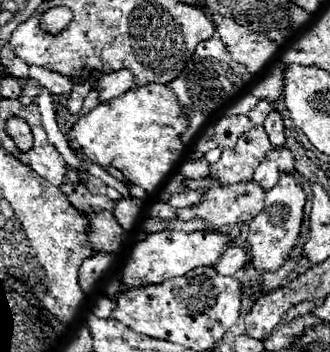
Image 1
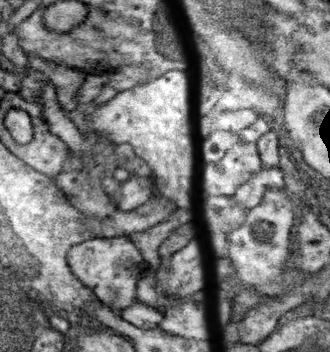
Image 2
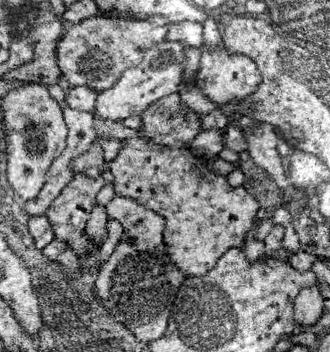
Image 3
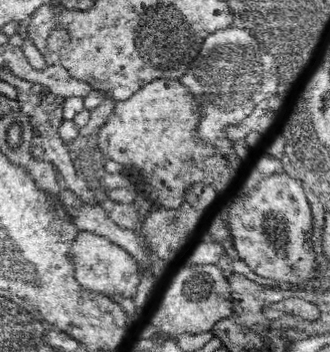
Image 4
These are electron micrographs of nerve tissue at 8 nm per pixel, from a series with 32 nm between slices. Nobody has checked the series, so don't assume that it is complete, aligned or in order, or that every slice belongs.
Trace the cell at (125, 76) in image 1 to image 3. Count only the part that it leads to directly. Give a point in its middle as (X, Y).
(253, 250)

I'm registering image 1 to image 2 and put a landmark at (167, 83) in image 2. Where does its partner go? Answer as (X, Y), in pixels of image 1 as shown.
(149, 97)

